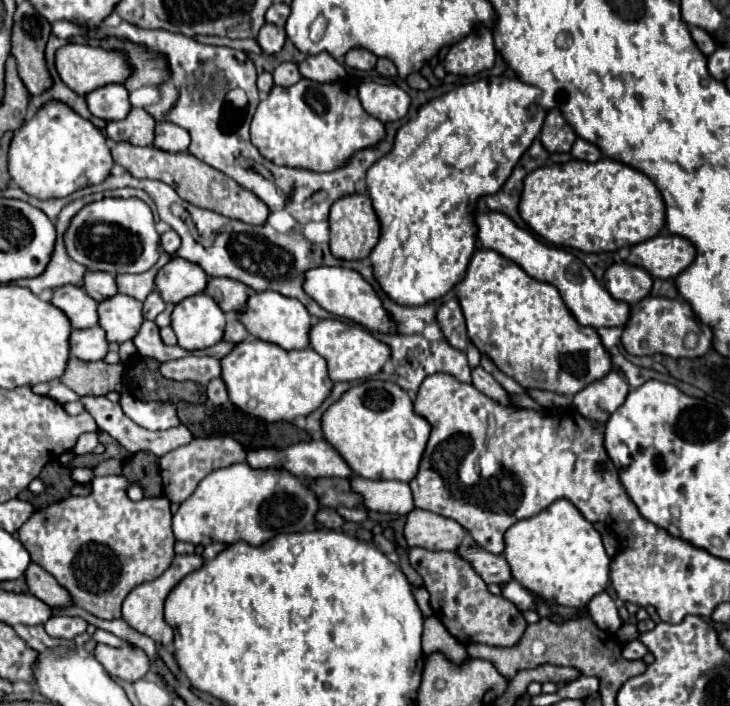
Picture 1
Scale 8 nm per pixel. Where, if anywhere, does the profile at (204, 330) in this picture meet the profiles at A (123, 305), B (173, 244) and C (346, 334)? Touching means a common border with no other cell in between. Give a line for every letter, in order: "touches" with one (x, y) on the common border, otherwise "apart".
A: apart
B: apart
C: apart

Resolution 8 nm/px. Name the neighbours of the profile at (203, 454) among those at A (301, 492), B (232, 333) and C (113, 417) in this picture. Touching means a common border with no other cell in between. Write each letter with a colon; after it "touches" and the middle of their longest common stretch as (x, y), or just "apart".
A: touches (206, 476)
B: apart
C: touches (177, 446)

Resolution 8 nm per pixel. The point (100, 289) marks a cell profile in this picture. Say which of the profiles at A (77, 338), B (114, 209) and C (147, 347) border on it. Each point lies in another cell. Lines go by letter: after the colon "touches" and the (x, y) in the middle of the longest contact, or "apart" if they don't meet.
A: apart
B: touches (103, 271)
C: apart

